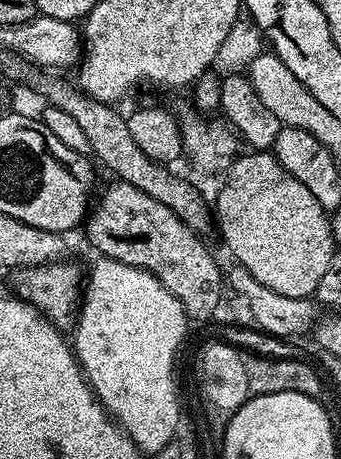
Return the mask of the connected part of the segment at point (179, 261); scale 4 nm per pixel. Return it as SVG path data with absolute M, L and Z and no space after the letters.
M112 179L112 184L104 190L103 193L98 193L97 199L94 201L93 207L90 209L89 215L85 220L85 229L87 228L87 240L96 248L96 253L99 256L108 256L117 262L125 262L129 266L137 266L141 270L145 270L149 274L153 274L161 282L161 286L165 286L165 290L169 290L169 294L173 294L173 298L177 298L177 302L181 302L184 312L192 321L207 320L215 312L215 307L219 304L219 284L221 288L221 269L217 263L216 257L211 257L206 246L202 244L200 233L194 232L189 226L185 226L185 222L181 222L181 218L177 218L177 214L173 214L173 210L169 210L169 206L164 206L163 203L157 202L157 198L151 198L144 191L131 186L129 182Z

